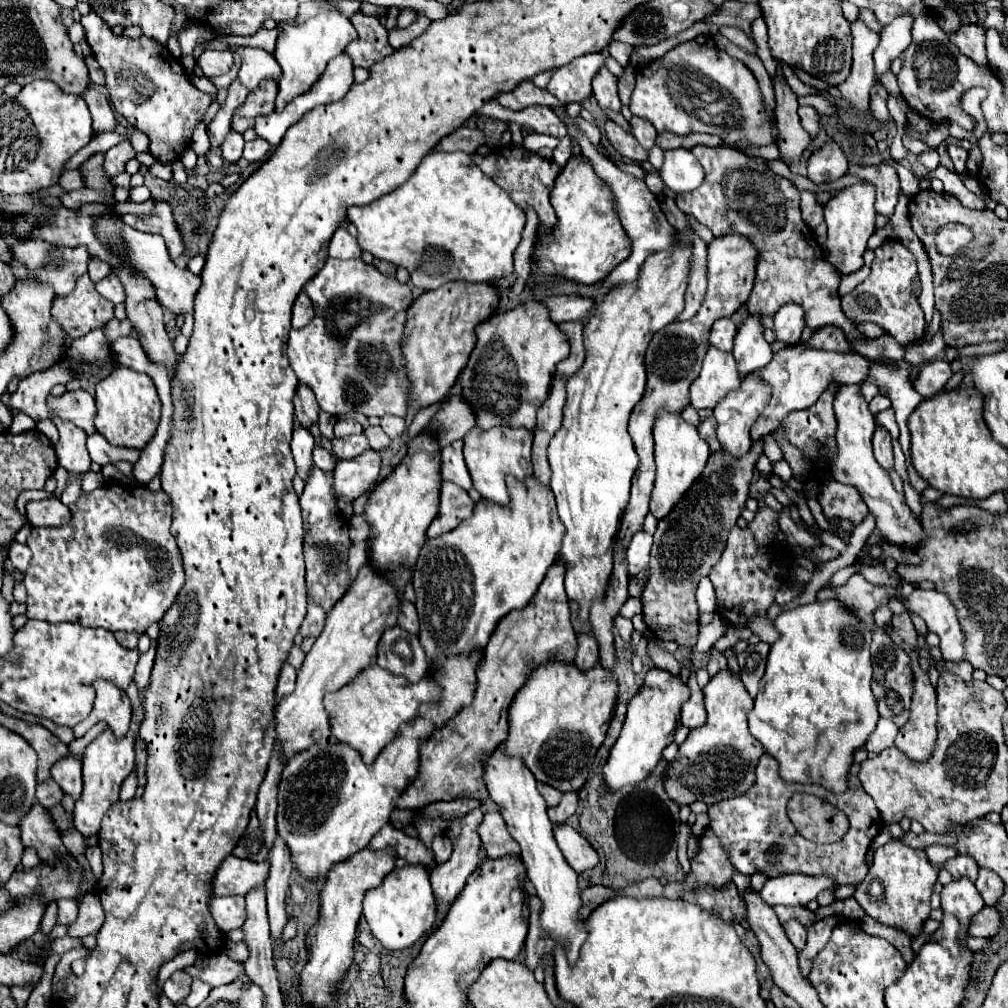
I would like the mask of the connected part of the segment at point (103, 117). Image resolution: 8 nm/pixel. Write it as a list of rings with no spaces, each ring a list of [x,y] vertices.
[[[86,89],[82,99],[86,101],[90,113],[92,113],[92,121],[94,121],[94,131],[96,133],[102,133],[102,131],[112,131],[114,125],[116,125],[116,119],[114,119],[114,113],[112,113],[112,107],[106,99],[104,93],[96,91],[96,89]]]

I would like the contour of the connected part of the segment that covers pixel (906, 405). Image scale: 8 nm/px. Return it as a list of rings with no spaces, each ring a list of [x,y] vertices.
[[[874,361],[868,369],[866,381],[876,383],[880,389],[886,389],[888,397],[892,399],[892,409],[896,411],[896,421],[900,427],[900,445],[904,449],[904,455],[908,457],[910,451],[910,433],[908,433],[908,417],[910,413],[924,401],[916,393],[916,389],[908,381],[908,369],[904,367],[886,367],[878,361]]]

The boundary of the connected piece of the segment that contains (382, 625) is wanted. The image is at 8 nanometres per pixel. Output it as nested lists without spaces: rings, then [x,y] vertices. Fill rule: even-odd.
[[[364,565],[350,585],[346,595],[332,607],[326,617],[326,625],[320,637],[314,641],[310,653],[296,677],[296,689],[288,697],[276,703],[274,723],[276,741],[280,743],[280,753],[286,761],[296,757],[302,749],[312,745],[336,745],[338,741],[330,733],[330,715],[324,709],[324,693],[334,693],[344,685],[352,683],[364,667],[376,663],[376,645],[388,627],[396,625],[400,613],[400,599],[396,589],[390,587],[382,575],[378,575],[370,565]],[[312,731],[320,733],[320,741],[312,739]]]

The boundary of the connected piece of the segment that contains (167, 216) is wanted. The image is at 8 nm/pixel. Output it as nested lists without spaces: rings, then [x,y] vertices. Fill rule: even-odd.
[[[158,201],[150,215],[124,215],[124,223],[142,231],[142,233],[162,235],[172,259],[180,257],[186,249],[184,237],[174,221],[174,215],[172,215],[172,207],[166,201]]]

